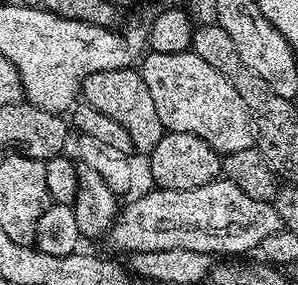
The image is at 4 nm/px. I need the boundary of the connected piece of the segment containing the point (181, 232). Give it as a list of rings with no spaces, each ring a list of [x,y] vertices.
[[[223,179],[206,183],[206,187],[190,187],[190,191],[155,187],[149,190],[117,212],[106,234],[106,240],[124,255],[174,248],[213,255],[248,255],[251,249],[259,250],[266,235],[274,235],[282,227],[272,202],[250,199],[246,191],[238,191]]]

